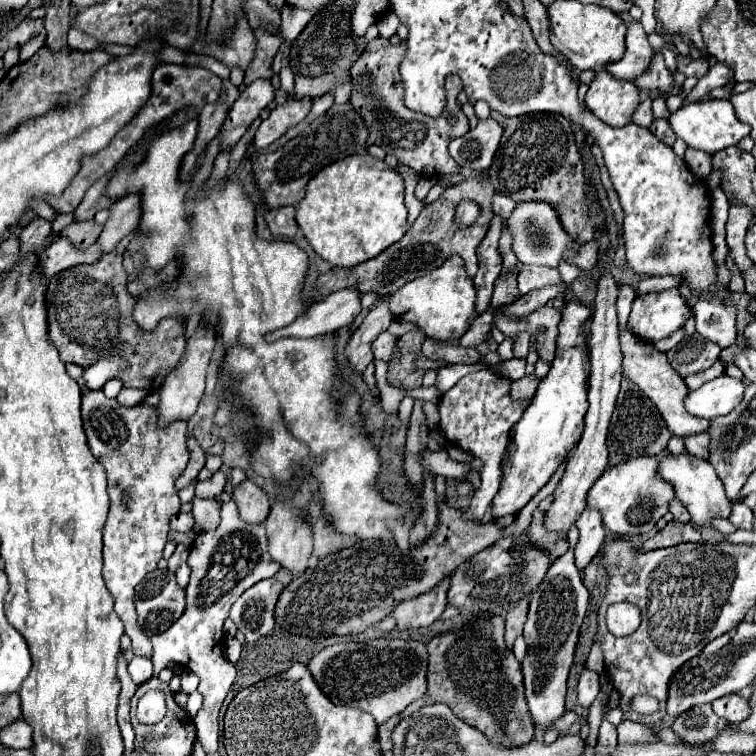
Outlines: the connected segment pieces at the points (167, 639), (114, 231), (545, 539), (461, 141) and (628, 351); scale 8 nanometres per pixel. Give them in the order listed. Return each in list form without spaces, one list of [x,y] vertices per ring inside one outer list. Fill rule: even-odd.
[[[231,499],[221,507],[221,525],[213,531],[199,533],[189,551],[191,581],[187,585],[187,609],[167,631],[153,635],[153,676],[167,668],[169,661],[191,669],[199,677],[199,689],[203,693],[203,707],[195,717],[197,739],[207,753],[217,751],[219,743],[219,709],[227,697],[233,681],[235,667],[223,655],[223,623],[229,617],[231,605],[253,587],[257,581],[273,577],[281,567],[269,555],[265,523],[243,523],[239,519],[237,503]]]
[[[131,193],[123,197],[121,201],[111,205],[111,215],[103,227],[103,233],[97,239],[100,247],[103,247],[103,253],[113,251],[115,245],[131,231],[139,227],[141,221],[141,199],[139,193]]]
[[[541,511],[533,513],[527,535],[529,535],[531,543],[535,543],[535,547],[543,547],[543,551],[547,551],[551,555],[551,559],[561,557],[569,549],[567,541],[559,541],[559,537],[555,533],[551,533],[543,527],[543,513]]]
[[[493,119],[479,121],[475,129],[449,143],[449,153],[459,167],[487,171],[501,141],[501,125]]]
[[[619,329],[619,331],[621,331],[619,339],[621,339],[621,353],[623,353],[623,377],[627,377],[631,383],[635,383],[639,387],[639,391],[643,391],[657,405],[669,431],[679,437],[707,431],[709,429],[707,419],[699,419],[699,417],[693,417],[687,413],[683,399],[687,397],[689,389],[687,389],[683,377],[669,365],[667,355],[657,351],[653,343],[647,343],[647,341],[635,337],[629,329]]]

